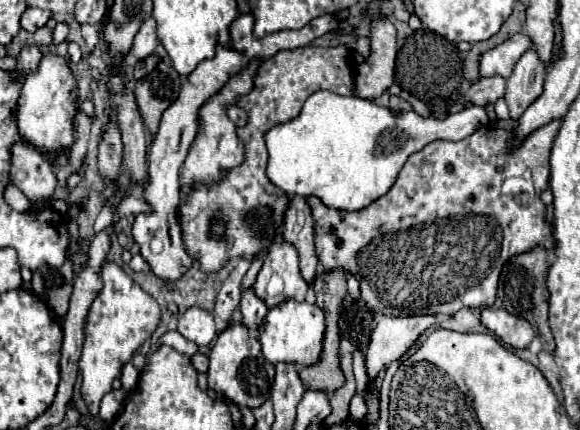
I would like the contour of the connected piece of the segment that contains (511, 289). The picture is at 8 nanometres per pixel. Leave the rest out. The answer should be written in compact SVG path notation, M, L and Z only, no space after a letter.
M535 248L531 252L513 256L513 260L509 260L507 268L503 268L501 272L501 280L499 280L499 292L497 298L501 300L503 308L513 314L513 316L521 316L523 320L527 320L537 338L543 344L543 350L553 354L555 348L555 340L549 328L549 290L545 288L545 272L549 270L549 254L543 248Z

